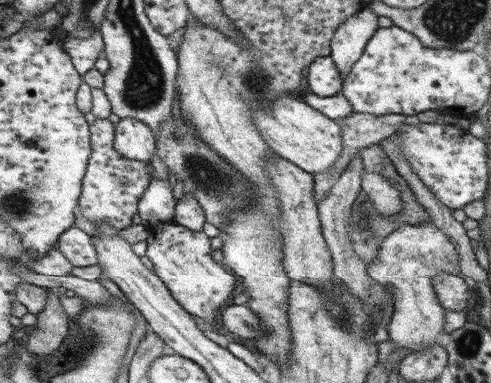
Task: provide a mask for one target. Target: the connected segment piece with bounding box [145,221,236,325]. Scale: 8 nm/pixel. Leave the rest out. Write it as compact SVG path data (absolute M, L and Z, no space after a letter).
M170 221L168 224L151 226L146 242L146 257L153 264L153 271L164 281L178 304L192 316L198 316L206 323L216 320L222 308L232 305L232 292L236 288L236 275L228 274L210 256L210 238L203 231L194 232Z

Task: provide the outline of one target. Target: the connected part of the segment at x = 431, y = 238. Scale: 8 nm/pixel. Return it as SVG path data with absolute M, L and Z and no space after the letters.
M430 221L418 226L399 225L384 238L376 261L367 266L367 273L378 284L385 286L393 300L394 314L388 327L393 348L424 350L431 344L448 341L445 337L445 308L437 296L433 276L459 274L459 252L447 234Z

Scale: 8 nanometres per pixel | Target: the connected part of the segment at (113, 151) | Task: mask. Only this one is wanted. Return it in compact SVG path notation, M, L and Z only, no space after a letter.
M97 118L90 126L90 132L93 151L82 180L80 212L96 227L100 222L106 222L118 231L132 228L136 225L136 216L140 216L139 201L151 184L149 162L130 160L115 148L115 124L109 119Z

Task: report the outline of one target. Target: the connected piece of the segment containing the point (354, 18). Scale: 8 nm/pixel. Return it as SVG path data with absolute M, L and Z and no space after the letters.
M363 8L357 14L349 16L335 32L331 43L331 57L344 78L362 56L370 37L379 29L379 18L371 8Z

